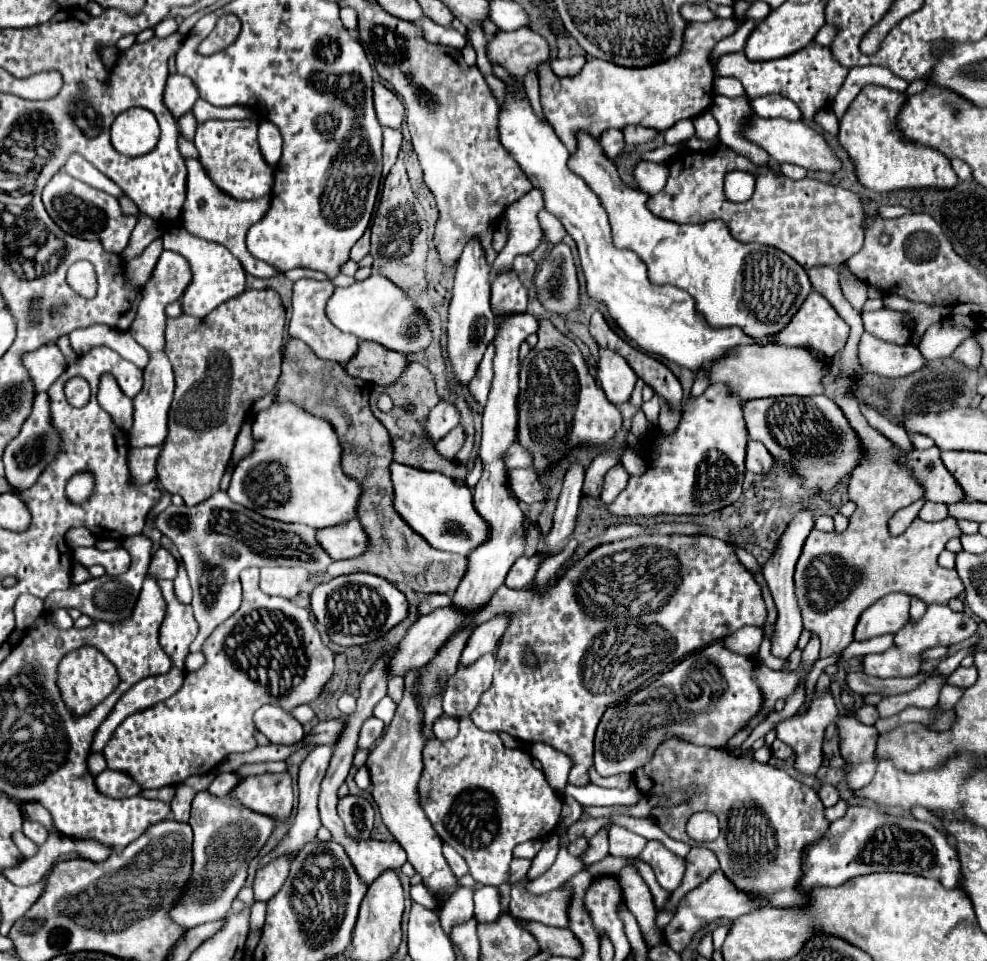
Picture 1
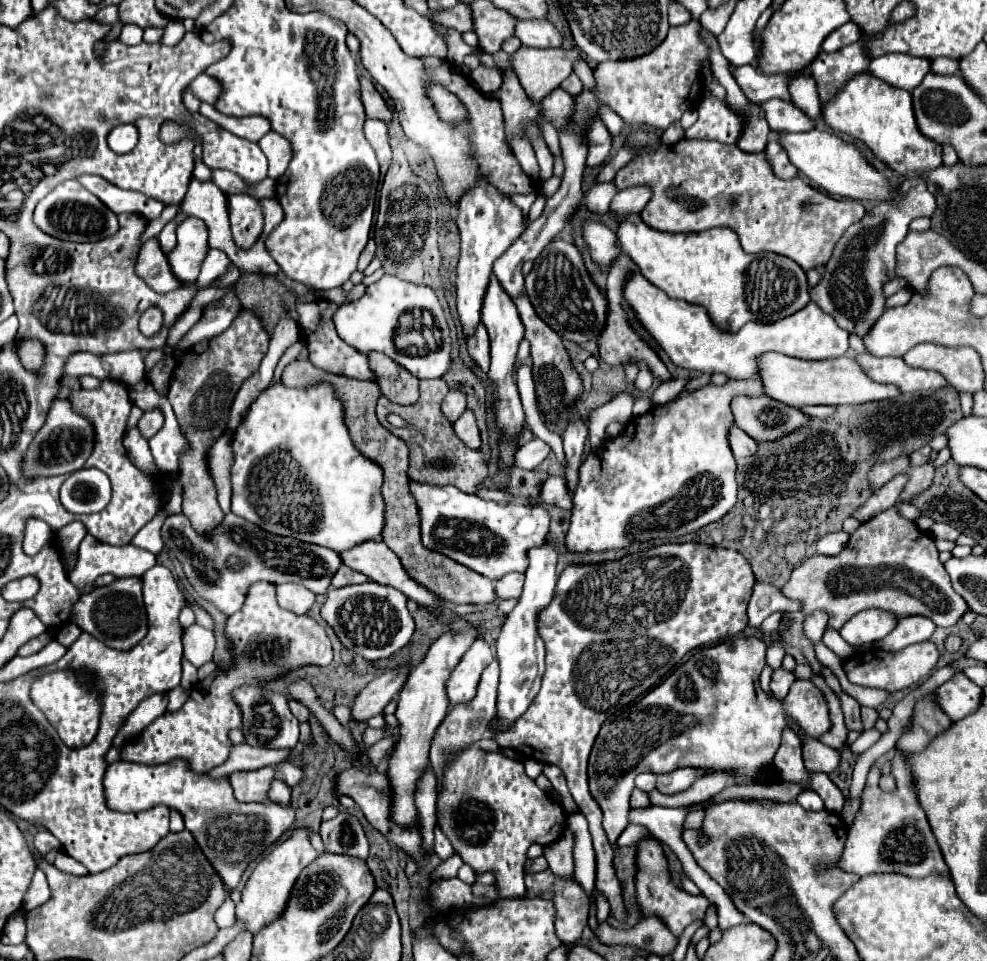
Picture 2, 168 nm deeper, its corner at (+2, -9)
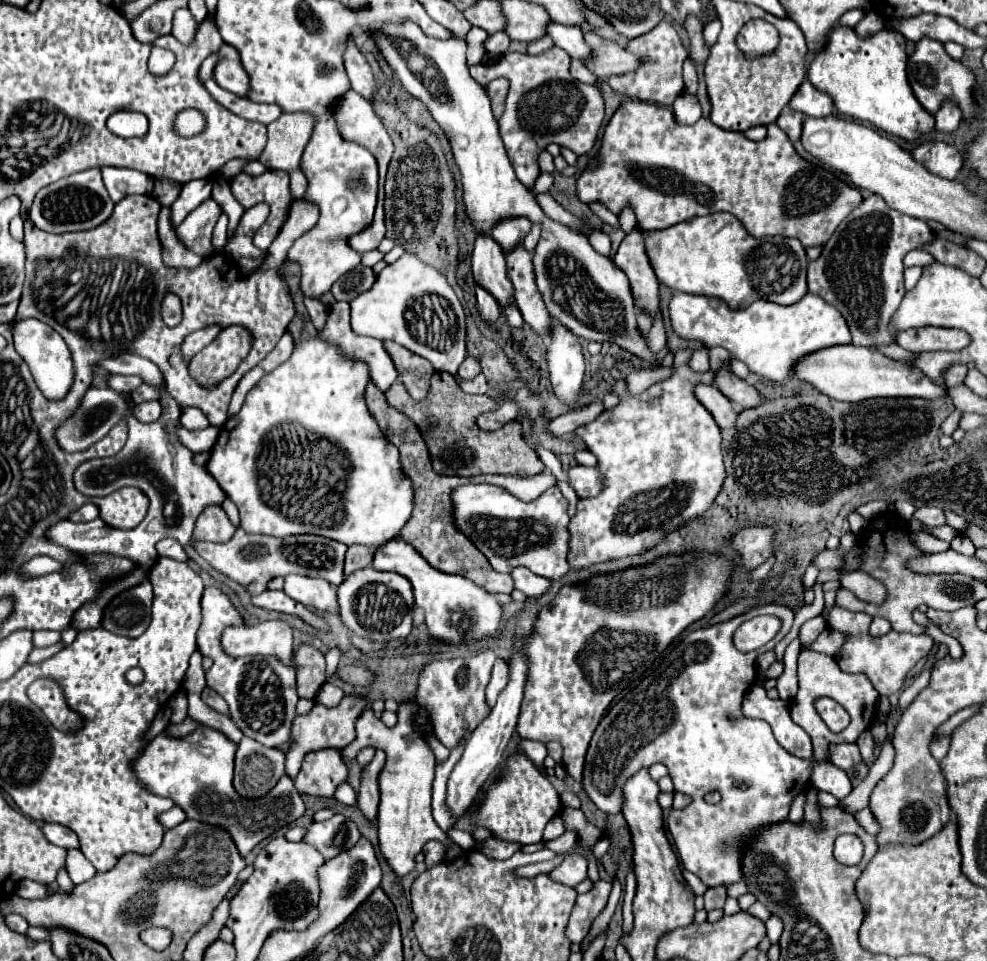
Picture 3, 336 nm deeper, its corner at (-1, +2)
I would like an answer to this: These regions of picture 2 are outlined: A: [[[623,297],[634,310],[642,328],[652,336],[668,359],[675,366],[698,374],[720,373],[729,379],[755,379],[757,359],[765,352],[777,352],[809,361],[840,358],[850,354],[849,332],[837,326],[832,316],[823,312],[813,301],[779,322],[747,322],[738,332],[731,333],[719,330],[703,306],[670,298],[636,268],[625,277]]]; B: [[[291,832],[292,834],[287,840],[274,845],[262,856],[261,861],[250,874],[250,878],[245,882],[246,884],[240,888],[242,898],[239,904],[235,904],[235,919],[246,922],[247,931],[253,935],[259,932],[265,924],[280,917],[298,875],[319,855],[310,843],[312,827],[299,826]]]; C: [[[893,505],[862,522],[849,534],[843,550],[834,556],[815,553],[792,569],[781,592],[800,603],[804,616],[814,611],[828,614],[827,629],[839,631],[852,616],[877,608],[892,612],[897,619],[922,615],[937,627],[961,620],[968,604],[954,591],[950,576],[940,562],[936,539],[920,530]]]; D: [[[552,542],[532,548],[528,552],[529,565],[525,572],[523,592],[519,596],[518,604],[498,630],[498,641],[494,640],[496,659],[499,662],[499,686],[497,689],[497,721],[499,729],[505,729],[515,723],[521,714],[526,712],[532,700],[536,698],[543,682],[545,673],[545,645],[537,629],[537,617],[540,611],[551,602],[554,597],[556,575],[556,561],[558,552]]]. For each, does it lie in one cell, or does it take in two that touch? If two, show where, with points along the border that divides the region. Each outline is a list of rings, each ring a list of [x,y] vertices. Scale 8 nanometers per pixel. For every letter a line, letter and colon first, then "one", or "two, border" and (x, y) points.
A: one
B: one
C: one
D: one

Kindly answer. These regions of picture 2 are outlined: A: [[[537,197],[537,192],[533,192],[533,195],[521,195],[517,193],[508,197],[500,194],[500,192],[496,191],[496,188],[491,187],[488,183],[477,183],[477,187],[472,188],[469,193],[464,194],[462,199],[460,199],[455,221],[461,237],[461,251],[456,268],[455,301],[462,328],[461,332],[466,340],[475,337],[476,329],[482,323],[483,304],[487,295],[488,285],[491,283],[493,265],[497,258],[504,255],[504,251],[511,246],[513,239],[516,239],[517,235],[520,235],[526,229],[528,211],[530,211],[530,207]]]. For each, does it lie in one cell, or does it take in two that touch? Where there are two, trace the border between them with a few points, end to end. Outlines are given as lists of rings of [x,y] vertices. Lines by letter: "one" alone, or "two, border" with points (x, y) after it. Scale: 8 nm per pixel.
A: two, border (509, 197), (509, 201), (519, 209), (525, 220)

